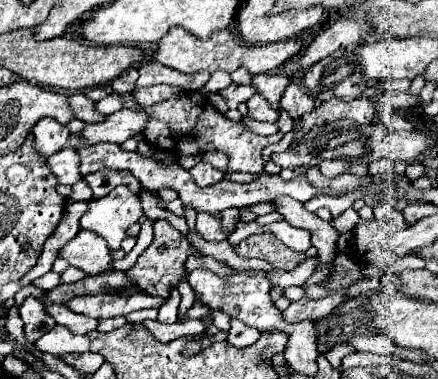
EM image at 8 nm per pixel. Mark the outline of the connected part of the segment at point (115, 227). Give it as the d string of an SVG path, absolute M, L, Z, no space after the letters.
M119 185L103 199L91 199L89 211L79 223L81 229L103 237L109 249L119 249L121 241L127 237L127 229L143 215L139 195L131 193L127 185Z

